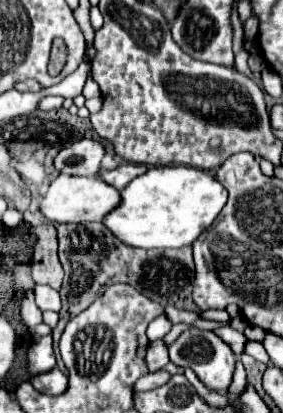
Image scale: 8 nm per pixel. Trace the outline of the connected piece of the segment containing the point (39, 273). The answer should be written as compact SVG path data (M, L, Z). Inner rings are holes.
M52 224L33 228L37 242L33 251L33 280L59 290L63 282L63 266L57 256L57 230Z

